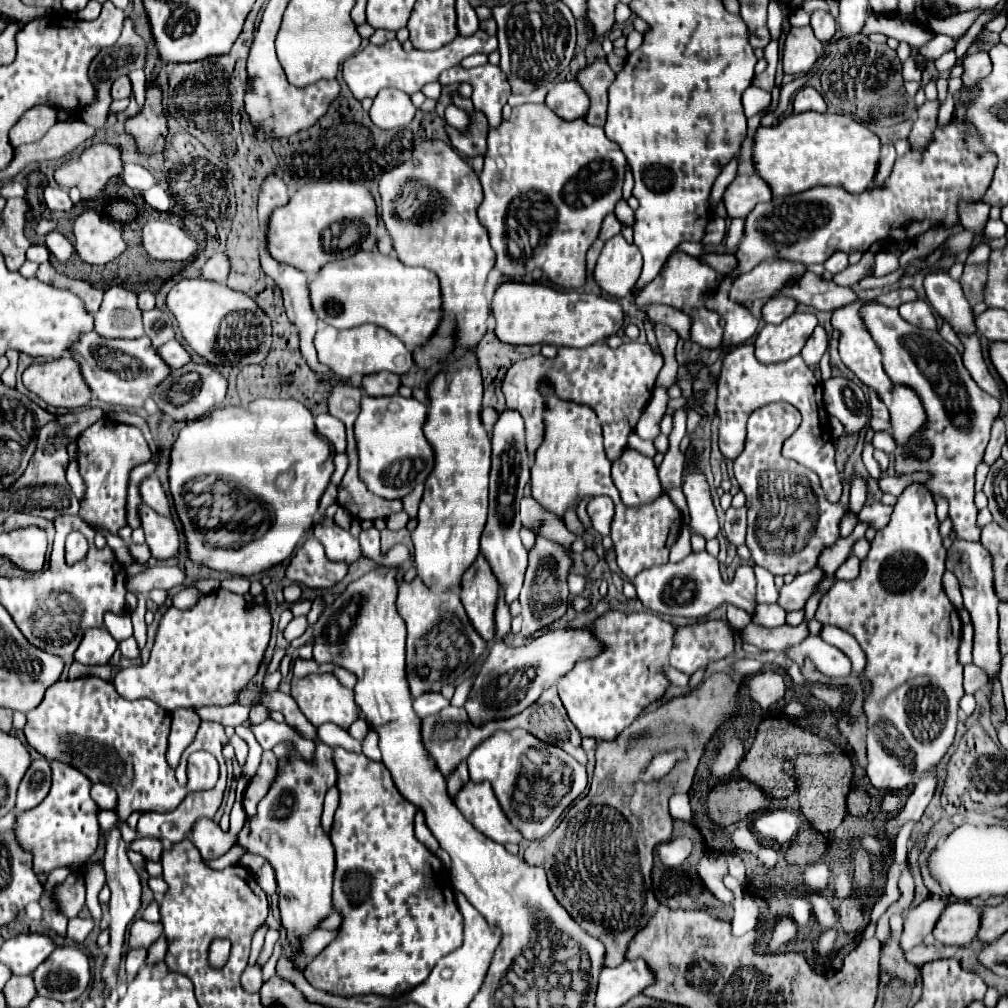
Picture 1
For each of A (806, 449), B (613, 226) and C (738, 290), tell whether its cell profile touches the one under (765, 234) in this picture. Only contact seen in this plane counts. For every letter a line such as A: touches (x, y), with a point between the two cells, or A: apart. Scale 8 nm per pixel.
A: touches (736, 346)
B: apart
C: touches (753, 268)

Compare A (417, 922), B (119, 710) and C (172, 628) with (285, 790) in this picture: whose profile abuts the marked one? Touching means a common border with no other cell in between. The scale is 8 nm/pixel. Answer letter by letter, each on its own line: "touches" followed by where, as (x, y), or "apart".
A: touches (334, 870)
B: apart
C: apart

